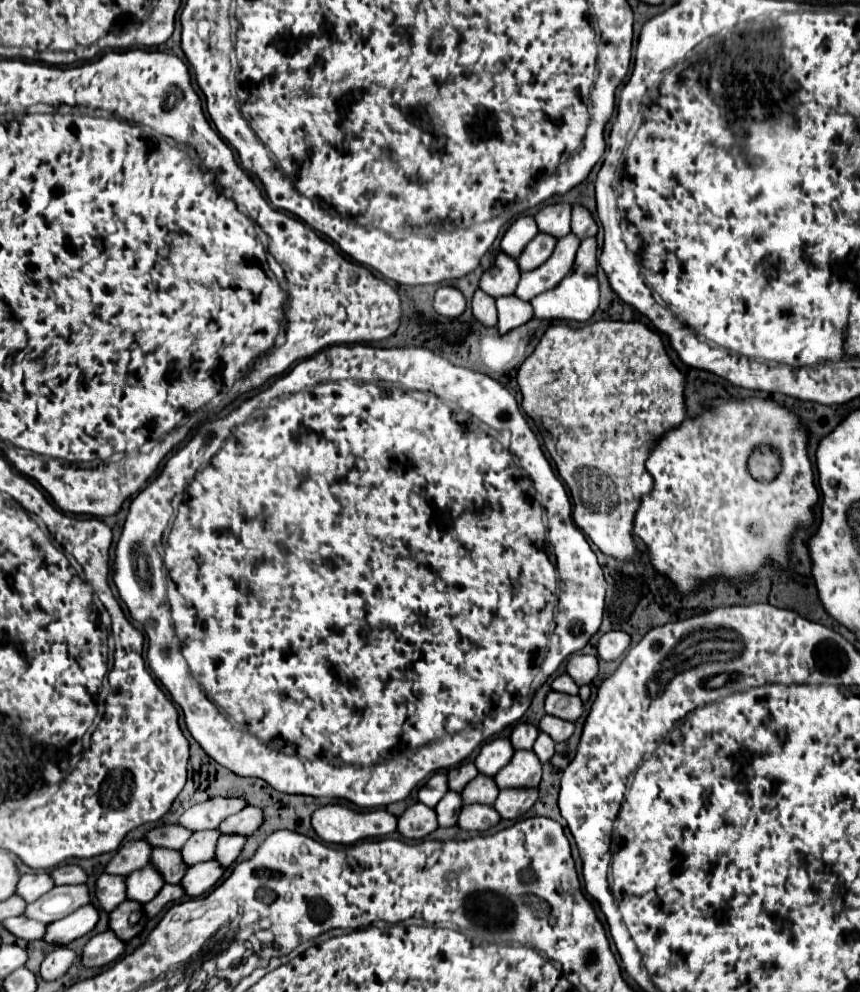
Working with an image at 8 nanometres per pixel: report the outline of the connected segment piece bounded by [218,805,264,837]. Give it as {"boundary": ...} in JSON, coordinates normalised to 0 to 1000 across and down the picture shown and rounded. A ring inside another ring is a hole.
{"boundary":[[[286,814],[284,818],[265,824],[253,836],[265,842],[265,840],[277,840],[277,842],[293,842],[302,832],[307,830],[307,818],[302,814]]]}

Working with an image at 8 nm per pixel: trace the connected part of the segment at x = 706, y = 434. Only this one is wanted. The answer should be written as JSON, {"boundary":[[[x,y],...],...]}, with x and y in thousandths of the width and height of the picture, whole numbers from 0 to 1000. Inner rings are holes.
{"boundary":[[[872,400],[872,402],[830,402],[821,408],[819,416],[809,422],[798,422],[788,432],[781,432],[777,434],[770,445],[765,447],[765,451],[758,453],[756,457],[756,463],[751,465],[751,471],[756,475],[756,479],[760,481],[760,495],[756,499],[751,499],[747,503],[747,509],[740,517],[740,523],[737,523],[737,537],[742,541],[747,541],[747,545],[753,549],[756,553],[756,564],[758,564],[758,570],[765,578],[774,580],[793,600],[802,598],[802,596],[809,596],[814,592],[814,588],[821,588],[823,582],[847,582],[851,588],[872,588],[874,582],[879,580],[879,576],[888,570],[888,566],[898,559],[907,570],[912,570],[916,566],[916,549],[914,545],[921,541],[921,537],[926,535],[926,531],[933,531],[933,529],[942,529],[944,527],[944,511],[949,509],[951,505],[951,495],[947,491],[947,479],[944,479],[944,471],[942,471],[942,463],[940,463],[940,457],[937,457],[937,434],[933,434],[933,428],[928,424],[928,420],[907,410],[905,406],[900,406],[898,402],[881,402],[881,400]],[[886,449],[893,449],[898,451],[900,455],[907,457],[909,461],[909,473],[907,477],[902,479],[902,483],[893,485],[893,487],[886,487],[886,485],[879,485],[872,477],[870,477],[870,461],[877,453],[886,451]]]}

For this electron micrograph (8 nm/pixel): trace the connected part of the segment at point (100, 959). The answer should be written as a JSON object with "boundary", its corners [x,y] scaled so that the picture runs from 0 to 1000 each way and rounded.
{"boundary":[[[121,939],[121,941],[114,941],[109,943],[100,955],[98,955],[98,961],[95,961],[95,971],[100,975],[119,975],[119,973],[126,973],[130,969],[135,969],[137,965],[144,963],[144,957],[147,957],[147,949],[137,947],[133,943],[133,939]]]}

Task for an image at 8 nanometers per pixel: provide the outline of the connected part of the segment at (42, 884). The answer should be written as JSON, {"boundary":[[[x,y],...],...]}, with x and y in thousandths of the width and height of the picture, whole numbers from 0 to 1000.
{"boundary":[[[33,880],[33,882],[26,882],[19,898],[23,904],[28,904],[33,910],[37,910],[37,908],[47,906],[60,894],[63,894],[63,888],[58,886],[58,880]]]}

